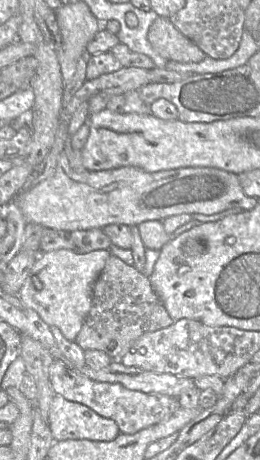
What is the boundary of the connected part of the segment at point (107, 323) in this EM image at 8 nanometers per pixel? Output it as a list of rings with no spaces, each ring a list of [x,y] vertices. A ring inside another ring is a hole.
[[[111,254],[93,284],[91,308],[75,342],[84,350],[100,350],[112,360],[121,360],[141,335],[168,327],[173,322],[150,278],[139,272],[134,265],[126,264]]]

